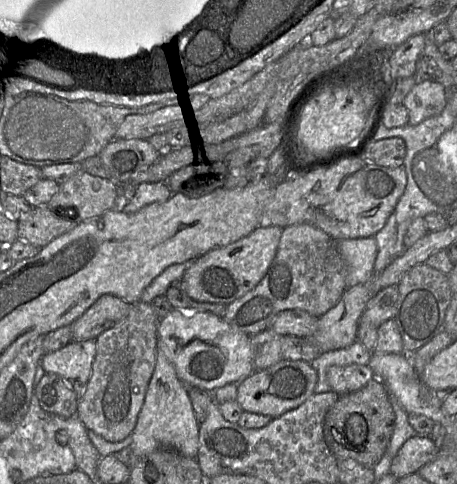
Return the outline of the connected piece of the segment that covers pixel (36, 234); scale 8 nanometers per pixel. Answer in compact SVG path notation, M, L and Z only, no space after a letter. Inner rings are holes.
M48 207L33 209L18 221L18 240L43 248L55 238L71 231L78 223L61 218Z

